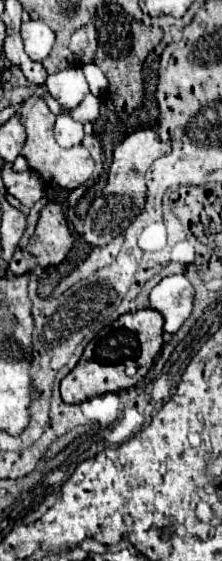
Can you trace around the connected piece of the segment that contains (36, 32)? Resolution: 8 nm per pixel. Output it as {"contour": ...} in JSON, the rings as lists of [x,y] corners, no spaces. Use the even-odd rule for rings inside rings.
{"contour":[[[26,19],[22,23],[22,39],[28,57],[34,61],[44,61],[54,45],[52,29],[46,23],[32,21],[32,19]]]}

